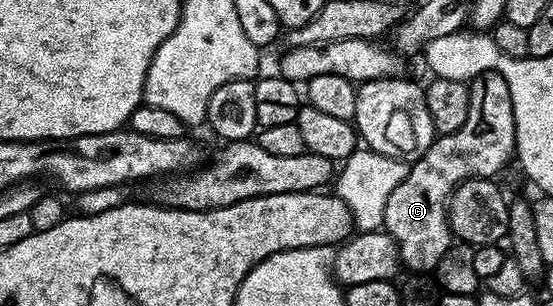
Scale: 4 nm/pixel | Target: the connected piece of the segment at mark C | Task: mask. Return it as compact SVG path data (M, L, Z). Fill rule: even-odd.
M486 71L482 75L472 78L470 82L472 94L470 95L470 111L466 114L466 123L462 127L458 127L458 131L453 133L439 134L433 140L432 145L426 152L419 154L411 162L406 179L402 179L402 183L398 183L398 187L394 187L394 192L391 193L390 199L386 199L386 211L384 212L384 224L382 226L385 233L388 233L398 243L398 251L400 252L400 260L405 270L412 273L423 273L425 275L431 274L436 268L438 259L442 259L442 255L446 255L446 251L454 244L452 229L448 225L448 199L452 193L464 181L468 181L471 177L490 177L495 178L496 173L500 173L508 165L508 160L513 160L516 152L516 124L514 123L514 103L510 99L510 87L506 83L506 79L502 79L500 73L494 71Z

